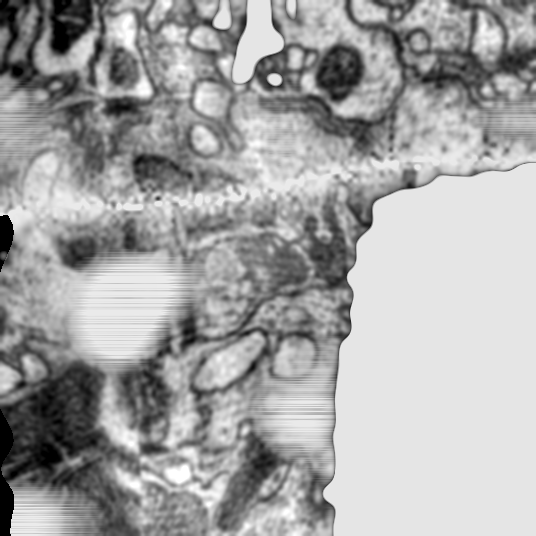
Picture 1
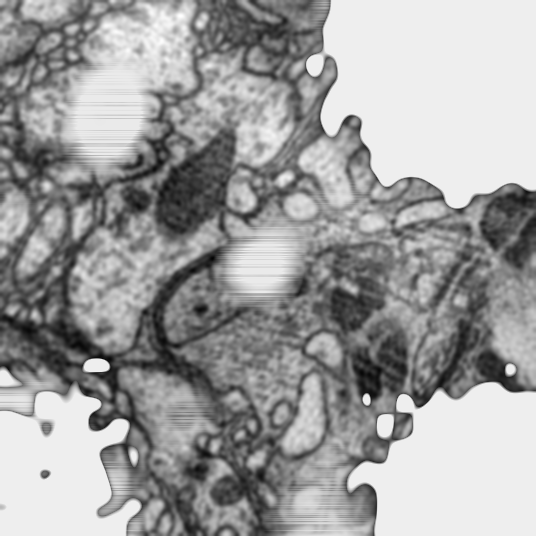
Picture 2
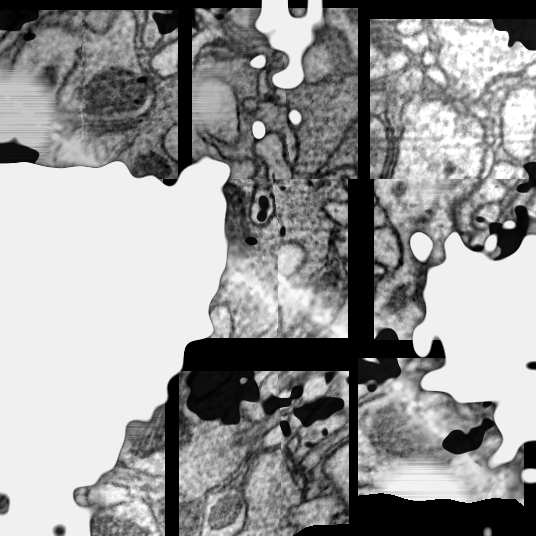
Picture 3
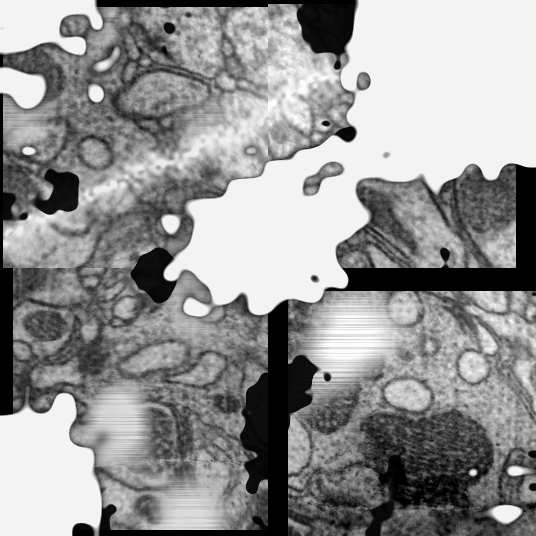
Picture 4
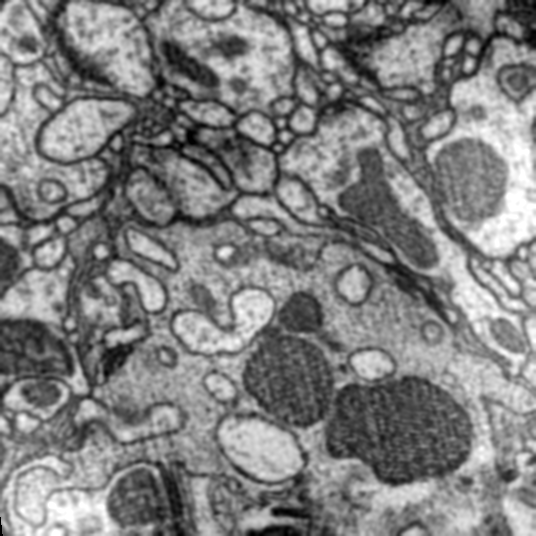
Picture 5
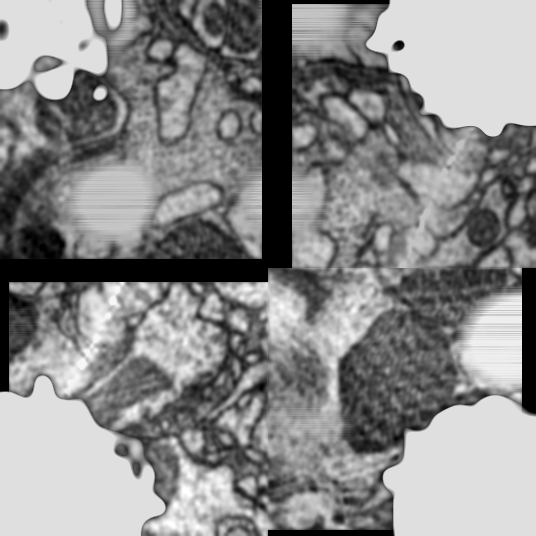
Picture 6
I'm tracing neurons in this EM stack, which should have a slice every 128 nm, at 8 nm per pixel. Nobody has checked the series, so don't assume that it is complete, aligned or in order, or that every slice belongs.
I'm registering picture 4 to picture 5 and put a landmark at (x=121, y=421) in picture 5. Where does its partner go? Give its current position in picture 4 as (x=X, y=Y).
(x=133, y=363)

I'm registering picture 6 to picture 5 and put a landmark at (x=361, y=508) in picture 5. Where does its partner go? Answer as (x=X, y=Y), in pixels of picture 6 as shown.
(x=323, y=334)

